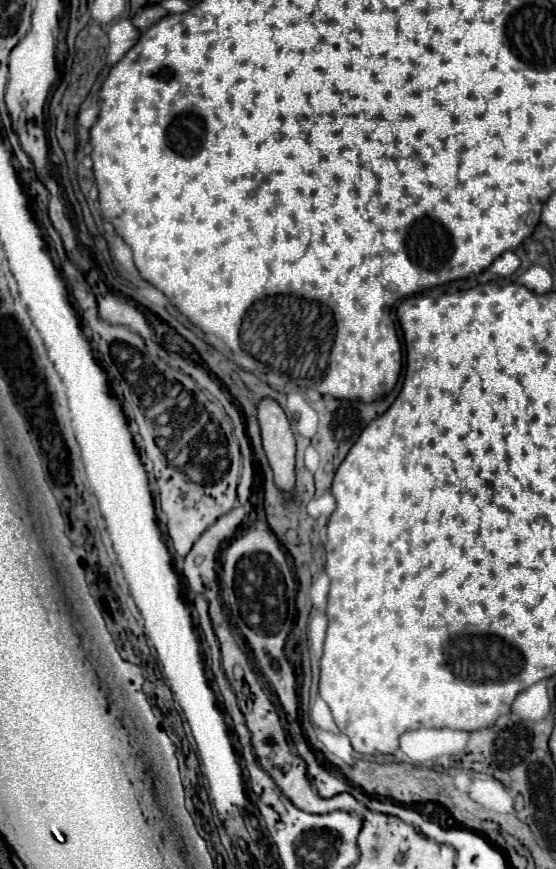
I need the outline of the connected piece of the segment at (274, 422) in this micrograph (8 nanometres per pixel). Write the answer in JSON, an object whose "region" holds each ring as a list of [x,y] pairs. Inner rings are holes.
{"region":[[[263,399],[259,403],[259,425],[275,483],[291,495],[295,487],[295,437],[287,415],[273,399]]]}

